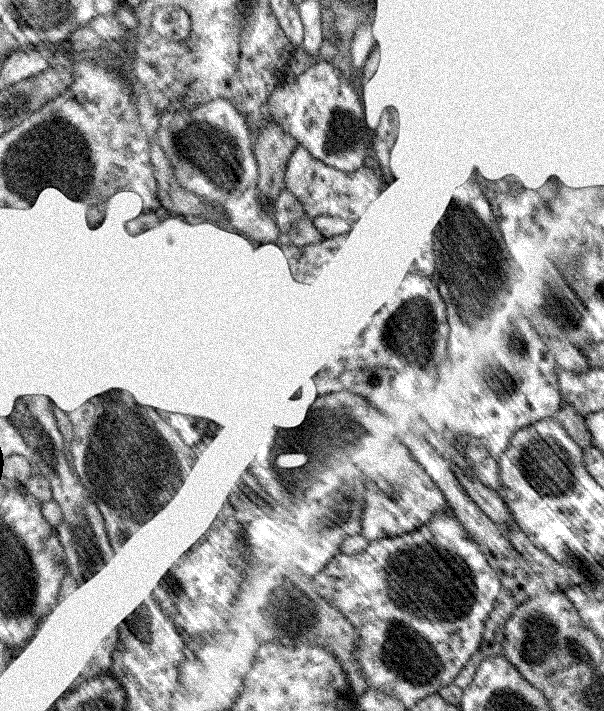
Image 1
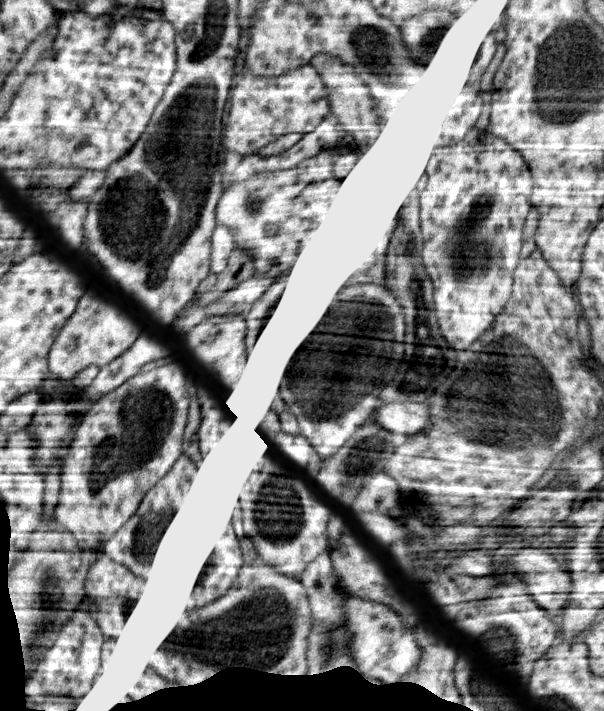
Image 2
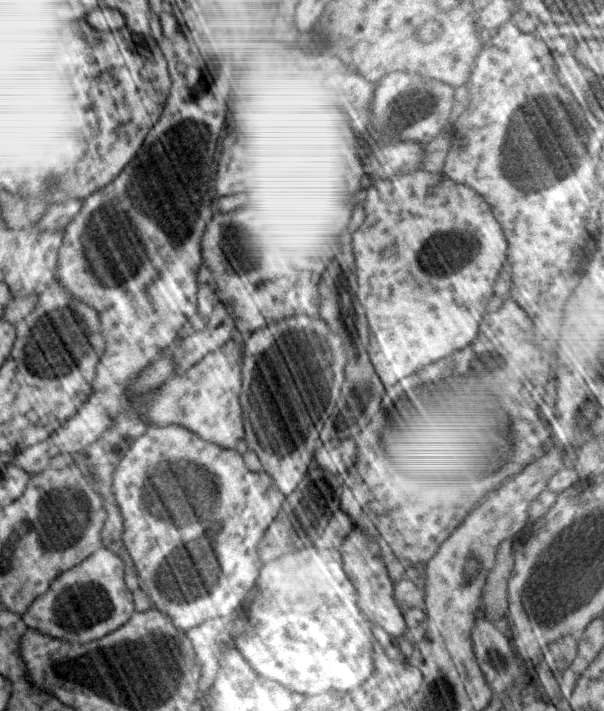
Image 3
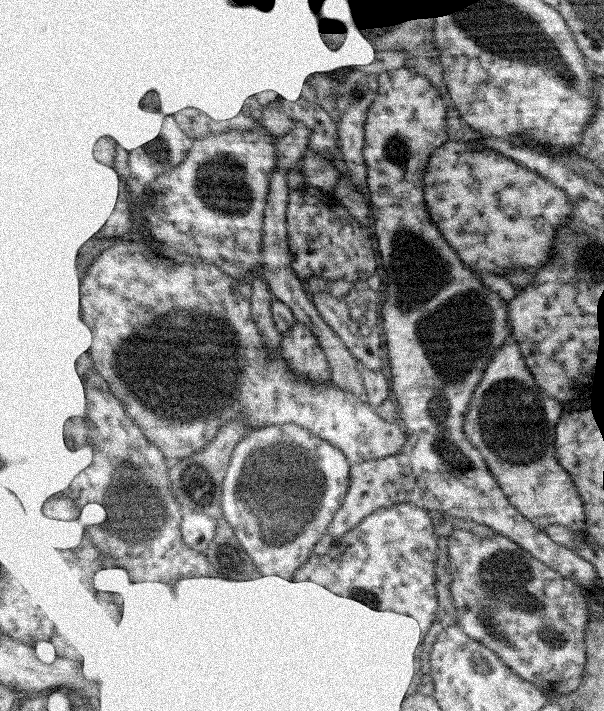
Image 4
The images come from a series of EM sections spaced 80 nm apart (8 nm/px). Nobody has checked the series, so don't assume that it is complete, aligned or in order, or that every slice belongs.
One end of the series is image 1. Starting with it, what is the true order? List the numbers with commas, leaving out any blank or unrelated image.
1, 3, 2, 4

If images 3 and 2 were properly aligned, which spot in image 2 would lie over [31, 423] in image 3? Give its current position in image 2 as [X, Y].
[114, 338]

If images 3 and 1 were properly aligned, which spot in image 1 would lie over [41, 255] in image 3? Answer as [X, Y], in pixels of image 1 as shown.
[570, 385]

